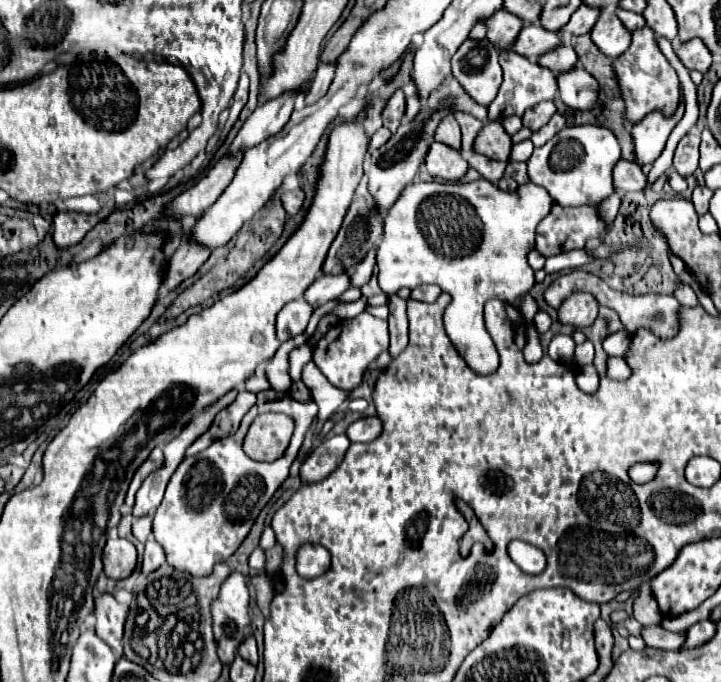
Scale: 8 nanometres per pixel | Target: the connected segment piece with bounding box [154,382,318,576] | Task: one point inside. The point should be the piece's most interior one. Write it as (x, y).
(212, 500)

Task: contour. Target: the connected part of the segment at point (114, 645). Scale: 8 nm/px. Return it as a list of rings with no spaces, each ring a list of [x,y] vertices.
[[[102,594],[94,600],[94,630],[114,650],[116,658],[122,658],[122,632],[126,620],[126,606],[116,602],[112,594]]]

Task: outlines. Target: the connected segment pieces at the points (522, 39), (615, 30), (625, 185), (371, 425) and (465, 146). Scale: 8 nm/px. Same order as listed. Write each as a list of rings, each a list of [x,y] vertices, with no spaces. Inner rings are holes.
[[[524,24],[522,32],[518,34],[518,40],[514,40],[514,44],[508,50],[534,60],[542,52],[554,50],[556,46],[560,46],[560,40],[554,32],[544,30],[540,24]]]
[[[614,6],[604,8],[600,12],[598,22],[594,24],[594,28],[590,32],[590,36],[592,36],[594,44],[598,46],[598,50],[604,56],[610,56],[610,58],[618,58],[630,46],[630,32],[618,20],[614,10],[616,10]]]
[[[618,160],[614,164],[614,190],[618,192],[640,192],[646,186],[646,176],[636,162]]]
[[[368,416],[350,424],[346,436],[350,442],[372,442],[380,432],[382,432],[382,422],[377,416]]]
[[[454,112],[454,118],[458,120],[458,124],[462,128],[462,154],[470,154],[472,142],[484,124],[480,120],[476,120],[474,116],[470,116],[468,112]]]

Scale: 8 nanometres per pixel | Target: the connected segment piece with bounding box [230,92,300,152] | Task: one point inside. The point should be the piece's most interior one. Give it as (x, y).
(265, 121)

